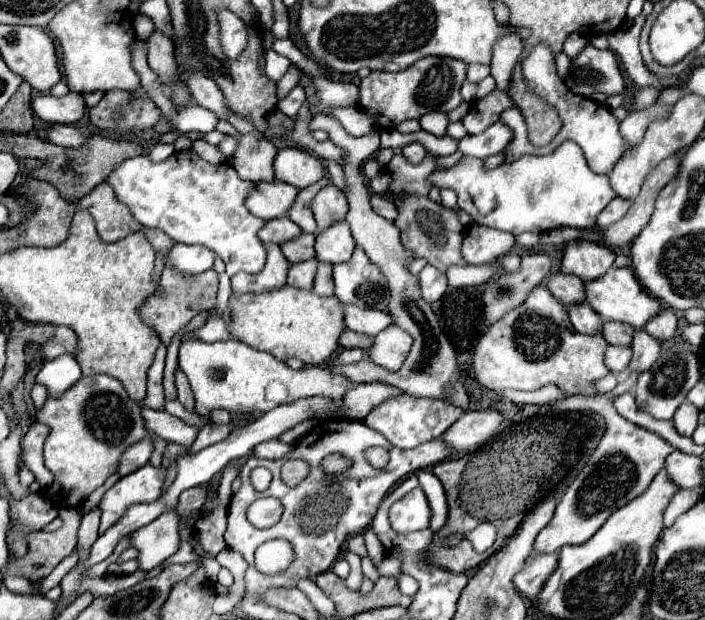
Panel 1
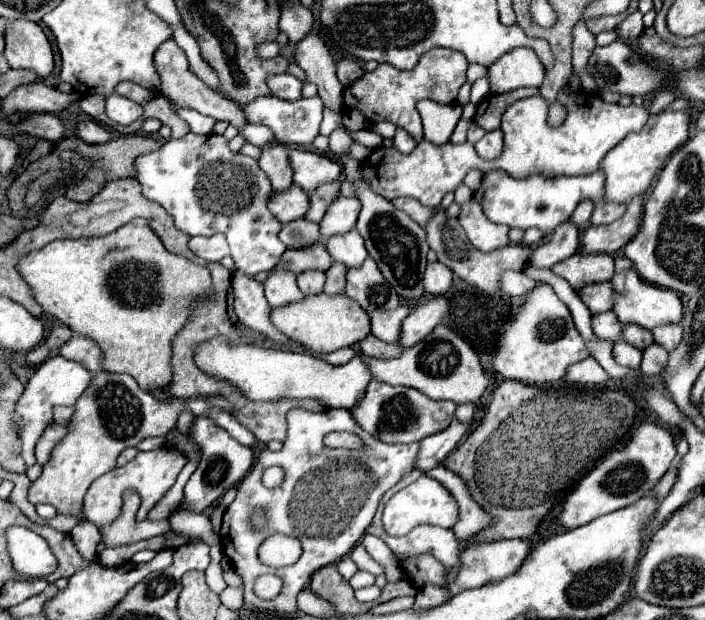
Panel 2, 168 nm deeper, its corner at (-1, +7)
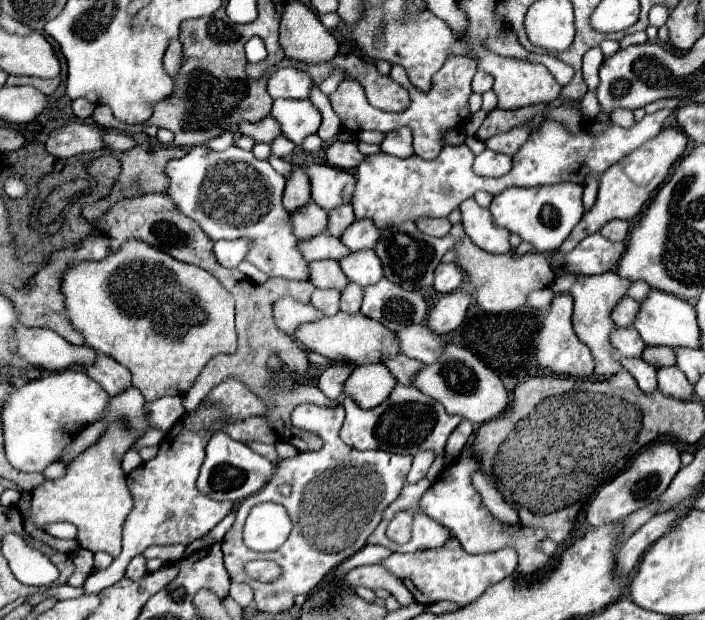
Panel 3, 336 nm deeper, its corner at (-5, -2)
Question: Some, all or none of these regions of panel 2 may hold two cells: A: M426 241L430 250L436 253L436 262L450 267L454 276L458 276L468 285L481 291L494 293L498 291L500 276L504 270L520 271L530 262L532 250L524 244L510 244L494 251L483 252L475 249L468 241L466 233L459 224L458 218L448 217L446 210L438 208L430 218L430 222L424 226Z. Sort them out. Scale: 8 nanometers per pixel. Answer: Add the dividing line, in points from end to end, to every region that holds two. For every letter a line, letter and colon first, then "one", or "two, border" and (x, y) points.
A: one

